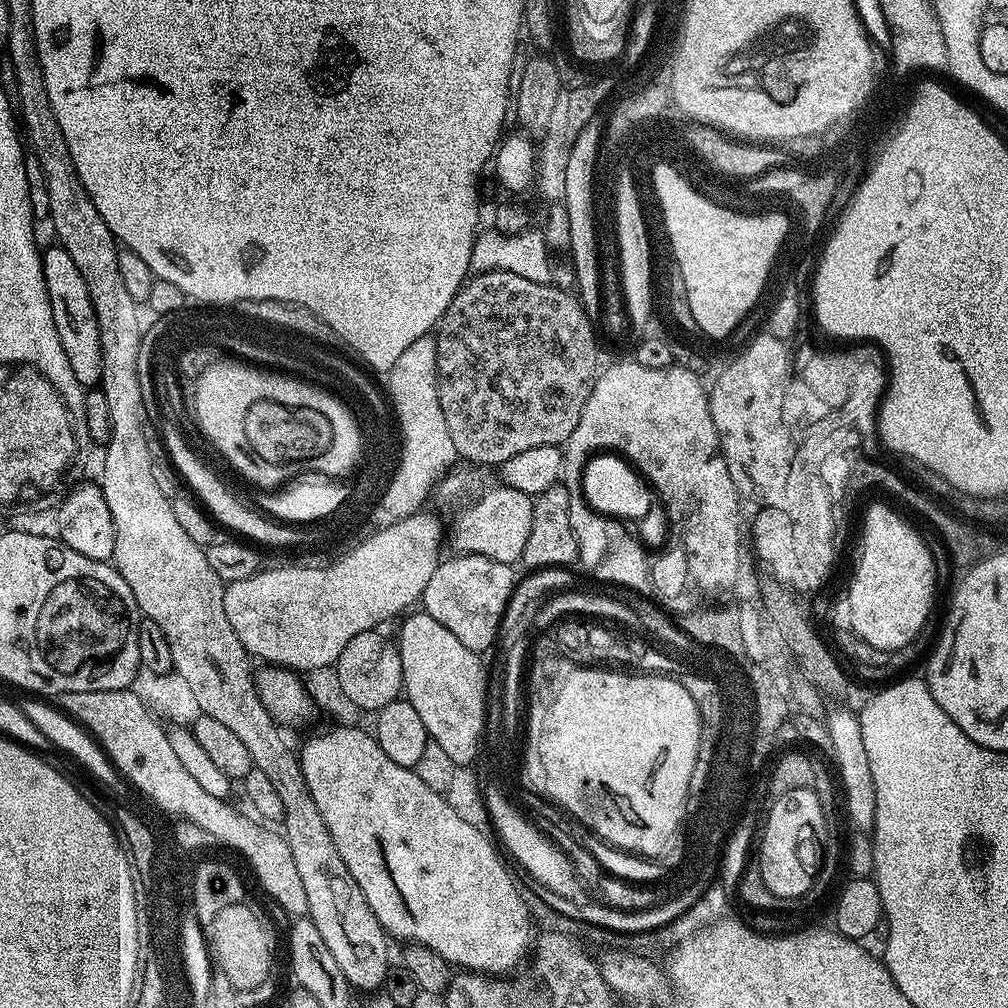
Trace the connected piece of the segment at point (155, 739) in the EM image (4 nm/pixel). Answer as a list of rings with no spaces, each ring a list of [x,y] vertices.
[[[131,688],[63,692],[58,697],[58,704],[67,715],[71,716],[77,724],[83,726],[89,735],[100,744],[116,771],[124,770],[129,775],[133,775],[133,780],[136,780],[145,791],[151,792],[163,805],[176,804],[176,810],[188,810],[192,820],[198,821],[198,826],[202,826],[208,833],[214,834],[217,845],[223,846],[225,844],[226,847],[241,852],[248,859],[253,874],[260,879],[265,894],[278,907],[285,908],[290,914],[289,917],[300,918],[307,913],[306,889],[302,887],[302,878],[298,875],[297,868],[294,867],[290,846],[285,842],[283,835],[276,833],[275,836],[274,833],[267,832],[264,829],[267,827],[263,823],[257,822],[251,815],[248,815],[249,817],[243,816],[238,809],[231,808],[231,803],[228,800],[219,800],[206,794],[206,790],[202,790],[202,786],[198,786],[198,781],[183,768],[182,762],[174,755],[174,749],[170,746],[170,738],[165,725],[153,715],[151,709],[144,704],[138,694],[132,692]]]

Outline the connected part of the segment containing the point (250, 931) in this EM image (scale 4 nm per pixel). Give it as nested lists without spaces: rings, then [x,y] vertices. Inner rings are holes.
[[[248,902],[227,906],[215,915],[206,927],[208,954],[212,958],[215,970],[223,972],[231,983],[249,988],[259,984],[264,973],[274,963],[272,944],[268,941],[268,932],[260,921],[260,916]]]

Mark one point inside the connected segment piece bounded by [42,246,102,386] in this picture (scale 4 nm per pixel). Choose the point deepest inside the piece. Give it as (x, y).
(74, 318)

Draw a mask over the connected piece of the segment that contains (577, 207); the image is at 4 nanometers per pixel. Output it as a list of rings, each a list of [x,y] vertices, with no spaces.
[[[595,118],[578,133],[577,140],[571,144],[569,161],[566,165],[566,186],[563,201],[570,220],[571,259],[576,268],[574,288],[578,293],[580,305],[584,307],[584,313],[593,318],[601,315],[600,266],[596,253],[594,213],[592,214],[592,202],[594,206],[593,172],[596,166],[596,156],[599,154],[601,135],[601,121]]]

